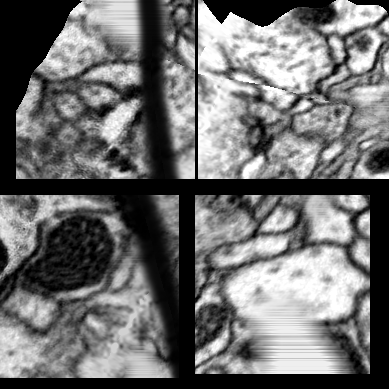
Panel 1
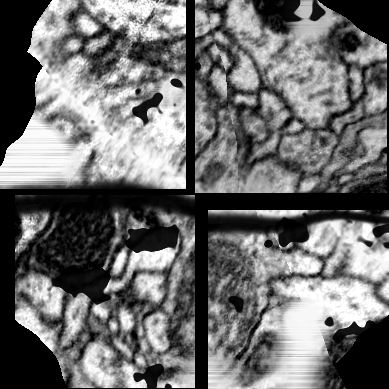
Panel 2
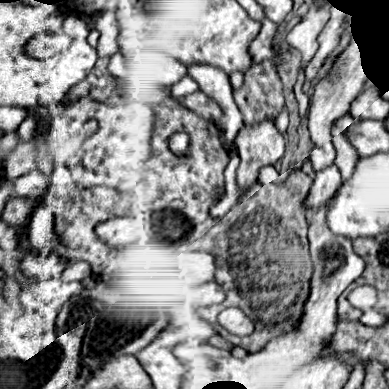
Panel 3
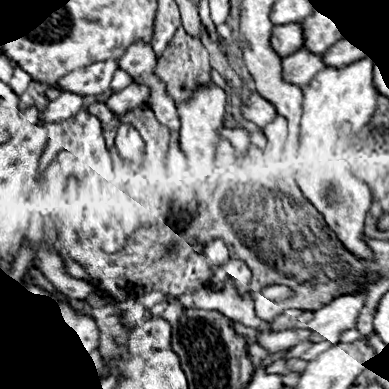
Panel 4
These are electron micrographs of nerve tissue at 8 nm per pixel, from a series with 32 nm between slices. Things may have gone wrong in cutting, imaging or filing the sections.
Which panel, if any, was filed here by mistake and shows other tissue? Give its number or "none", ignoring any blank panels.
none

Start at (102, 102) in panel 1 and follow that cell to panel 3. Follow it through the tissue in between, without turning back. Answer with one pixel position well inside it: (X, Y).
(15, 211)

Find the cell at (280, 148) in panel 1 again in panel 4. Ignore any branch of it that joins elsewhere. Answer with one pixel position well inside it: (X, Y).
(200, 116)

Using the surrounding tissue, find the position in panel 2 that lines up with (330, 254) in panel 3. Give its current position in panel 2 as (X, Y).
(269, 347)

